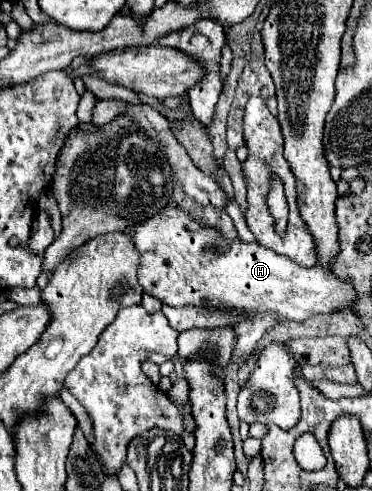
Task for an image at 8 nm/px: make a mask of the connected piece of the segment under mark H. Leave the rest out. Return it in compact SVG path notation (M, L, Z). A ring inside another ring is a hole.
M168 206L160 214L152 216L150 220L144 220L134 226L132 230L134 244L140 252L140 268L138 268L138 282L144 288L146 294L152 294L160 298L164 304L170 306L206 306L206 308L238 308L248 314L246 322L234 324L234 332L238 336L234 356L242 356L240 366L244 366L248 354L254 352L256 342L264 336L264 332L274 326L280 320L294 320L302 322L306 318L312 318L316 314L330 314L344 310L356 302L356 288L350 280L338 278L328 266L300 266L288 256L276 254L258 242L246 244L246 242L228 242L224 240L216 230L204 228L202 224L194 222L184 210Z

